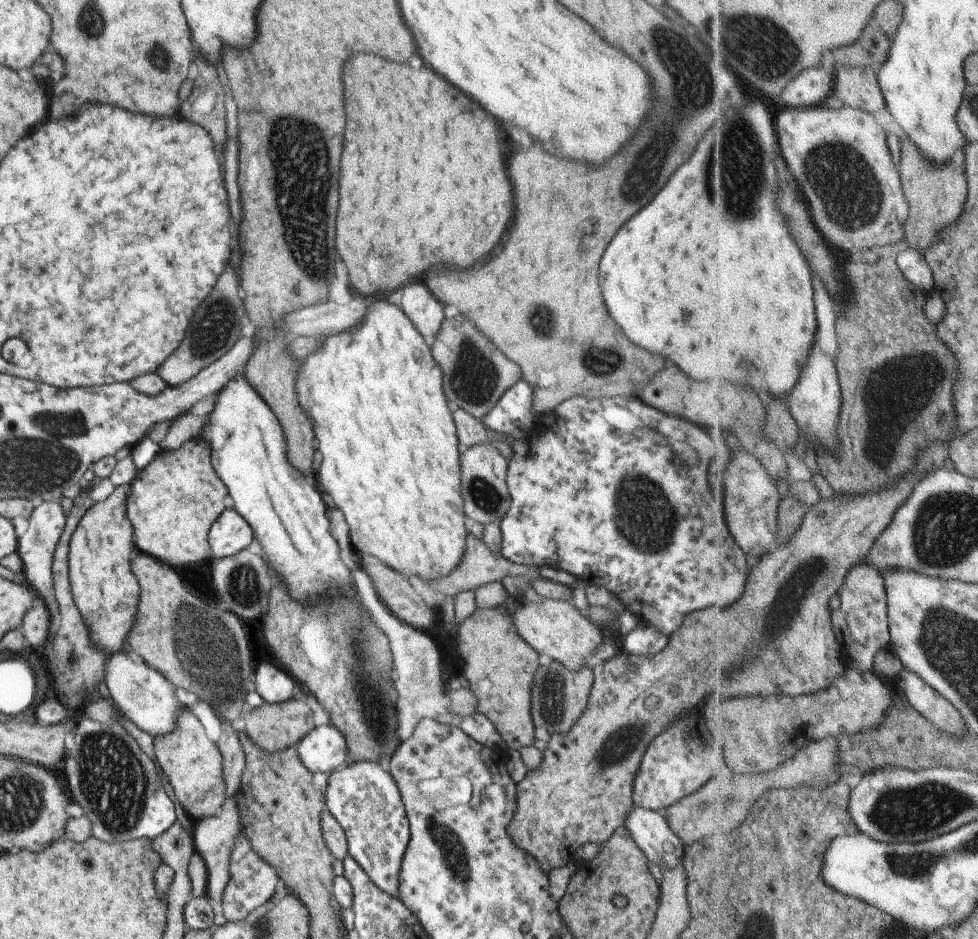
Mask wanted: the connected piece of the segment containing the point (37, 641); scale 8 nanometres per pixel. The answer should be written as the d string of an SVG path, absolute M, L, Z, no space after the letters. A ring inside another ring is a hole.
M35 597L35 606L25 615L22 632L27 645L33 649L44 647L51 636L51 622L48 609L42 599Z

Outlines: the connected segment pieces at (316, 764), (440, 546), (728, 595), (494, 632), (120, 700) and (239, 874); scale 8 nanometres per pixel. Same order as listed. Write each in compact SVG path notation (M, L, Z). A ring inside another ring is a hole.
M332 724L312 728L294 750L313 773L332 772L348 759L346 740Z
M374 302L368 306L368 312L364 314L362 322L354 328L348 328L346 332L340 332L338 336L328 336L320 342L320 348L312 352L310 356L302 359L302 366L298 368L296 378L296 392L298 402L308 416L316 440L318 450L322 454L322 464L315 469L316 485L325 498L334 504L344 514L348 526L350 526L350 542L354 548L366 554L374 554L382 560L388 568L402 574L403 577L414 577L428 582L428 580L442 580L446 578L460 562L466 552L466 540L470 522L467 519L462 498L462 482L460 482L460 444L452 412L448 409L448 398L443 390L443 372L436 364L432 356L431 347L427 344L421 332L398 306L392 302Z
M519 381L518 384L506 390L503 400L482 418L481 424L484 424L487 431L494 430L506 436L513 454L512 458L507 461L506 477L512 504L500 526L501 553L506 560L515 564L524 564L524 566L561 568L590 585L602 586L610 590L627 610L636 614L639 622L644 622L664 632L667 640L676 628L680 628L686 615L708 608L708 606L733 605L734 602L740 600L740 594L744 596L748 572L750 572L747 554L737 543L729 527L724 496L722 496L722 502L718 501L716 496L710 494L708 484L706 484L708 470L714 466L716 460L722 460L722 466L730 464L736 445L733 440L722 436L726 442L724 440L716 442L712 440L713 434L709 430L672 414L664 414L632 396L617 396L604 398L604 400L590 400L584 396L574 396L562 402L548 415L534 415L532 387L526 381ZM734 568L738 570L736 584L732 582L732 576L730 576L730 582L726 582L726 574L730 570L734 572Z
M504 606L475 609L458 626L456 644L458 644L458 650L460 650L462 658L466 660L466 678L470 682L470 690L476 692L478 713L486 716L494 724L494 728L498 730L500 738L504 740L509 750L519 751L527 746L534 747L534 740L538 733L531 714L531 690L532 681L536 676L536 672L538 672L538 668L540 668L539 653L516 632L510 612ZM478 654L480 654L480 664L474 664L474 658Z
M125 650L110 657L106 656L106 660L104 683L125 717L153 739L172 732L178 724L178 712L185 704L180 702L176 691L174 692L174 688L166 682L164 676L144 662L134 662Z
M240 833L234 840L234 848L230 854L229 878L226 888L222 894L223 915L227 922L239 922L244 920L248 914L256 910L258 906L262 906L264 902L272 898L276 886L278 886L278 874L276 870L264 862L254 848L250 848L250 844L246 842L244 834Z

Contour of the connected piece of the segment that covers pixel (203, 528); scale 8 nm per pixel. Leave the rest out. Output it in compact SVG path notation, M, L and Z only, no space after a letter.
M198 437L187 440L180 448L161 450L149 466L137 474L130 486L127 516L133 527L135 547L138 546L140 552L173 568L211 560L208 535L214 521L226 510L224 498L228 489L212 466L210 444L206 440Z

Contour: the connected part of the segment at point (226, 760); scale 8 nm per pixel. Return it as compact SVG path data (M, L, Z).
M222 720L222 738L220 738L220 744L217 744L217 747L223 756L225 798L232 798L241 787L246 757L243 746L238 740L238 732L226 720Z

